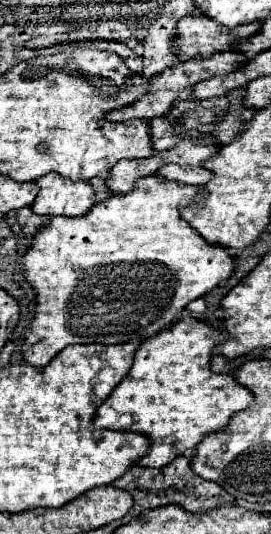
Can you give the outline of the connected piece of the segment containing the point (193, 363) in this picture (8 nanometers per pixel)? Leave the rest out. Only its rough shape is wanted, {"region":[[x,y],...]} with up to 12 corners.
{"region":[[190,316],[146,338],[94,426],[140,432],[164,468],[254,396]]}

